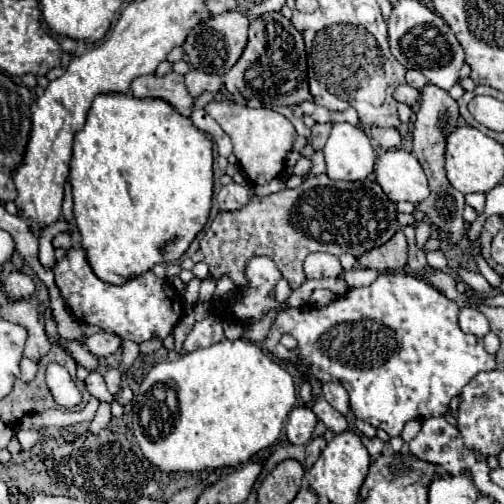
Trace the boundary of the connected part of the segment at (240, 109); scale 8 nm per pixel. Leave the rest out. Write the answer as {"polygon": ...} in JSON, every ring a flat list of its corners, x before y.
{"polygon":[[214,100,206,104,204,110,230,136,234,144,234,156,252,184,268,184,272,178,284,172,284,158,292,150,292,142,296,136,292,122,284,114,268,108,250,108,234,100]]}

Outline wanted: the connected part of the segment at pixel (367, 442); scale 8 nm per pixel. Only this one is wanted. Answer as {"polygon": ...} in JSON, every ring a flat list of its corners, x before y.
{"polygon":[[360,436,360,438,362,438,362,444,366,446,366,450,368,450,370,456,378,456,382,452,384,442,380,438,366,438,366,436]]}

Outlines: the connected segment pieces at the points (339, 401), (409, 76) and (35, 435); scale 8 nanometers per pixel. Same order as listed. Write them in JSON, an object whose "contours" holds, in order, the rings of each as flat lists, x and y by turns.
{"contours":[[[328,382,328,384,322,384,320,386,320,394,322,398,332,406,336,408,340,414,348,414,350,412,350,406,348,406,348,392,344,390,344,386,340,386,338,382]],[[408,70,408,72,406,72,406,82,408,82,412,88,416,88,416,90,422,90,422,88,426,86,426,78,424,78,424,74,420,74,418,70]],[[20,430,18,438,20,438,20,444,22,444,22,450,28,452,40,440,40,436,42,436,40,430]]]}

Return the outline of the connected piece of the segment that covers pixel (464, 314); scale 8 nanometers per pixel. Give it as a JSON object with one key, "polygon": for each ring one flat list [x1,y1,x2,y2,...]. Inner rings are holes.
{"polygon":[[472,306,460,308,458,324,460,324,462,332,478,336,478,338,482,338,482,336,486,336,490,332,490,326,488,326,488,320,484,318,484,314,480,314,480,310,476,310]]}

